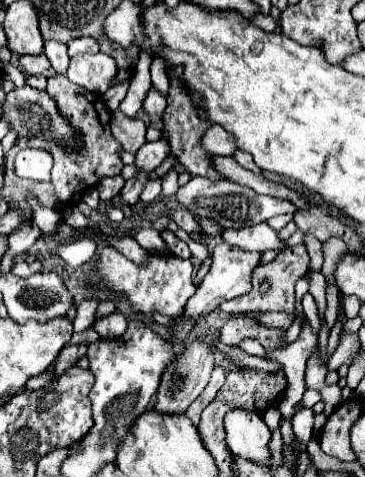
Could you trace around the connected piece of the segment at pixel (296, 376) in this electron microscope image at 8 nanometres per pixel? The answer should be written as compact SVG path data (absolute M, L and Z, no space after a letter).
M309 322L305 324L305 330L301 330L299 338L293 344L283 346L283 348L264 350L255 339L247 339L239 344L239 347L243 348L248 354L275 360L275 362L279 362L283 366L283 372L285 372L285 376L289 380L287 394L285 394L283 402L279 404L279 410L281 410L283 418L289 418L289 420L293 418L293 414L295 414L293 406L303 398L303 392L307 390L305 380L303 380L305 362L311 356L311 350L313 350L315 344L317 344L317 336L311 332Z

